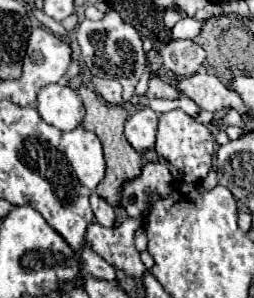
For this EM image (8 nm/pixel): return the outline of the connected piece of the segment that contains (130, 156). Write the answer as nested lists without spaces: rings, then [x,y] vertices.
[[[79,85],[77,93],[81,95],[83,99],[83,105],[85,105],[85,119],[83,119],[83,127],[87,131],[93,131],[101,143],[103,143],[103,151],[105,151],[105,161],[107,161],[107,169],[105,169],[105,177],[101,181],[101,185],[97,185],[95,193],[99,197],[103,197],[107,203],[111,205],[117,205],[119,203],[119,197],[121,197],[121,185],[123,181],[127,179],[133,179],[141,173],[141,165],[143,165],[143,157],[129,145],[129,141],[125,141],[125,135],[123,135],[123,123],[125,123],[125,117],[127,117],[127,111],[123,105],[109,105],[105,103],[105,99],[101,95],[97,95],[95,91],[91,91],[89,87],[85,85]]]

